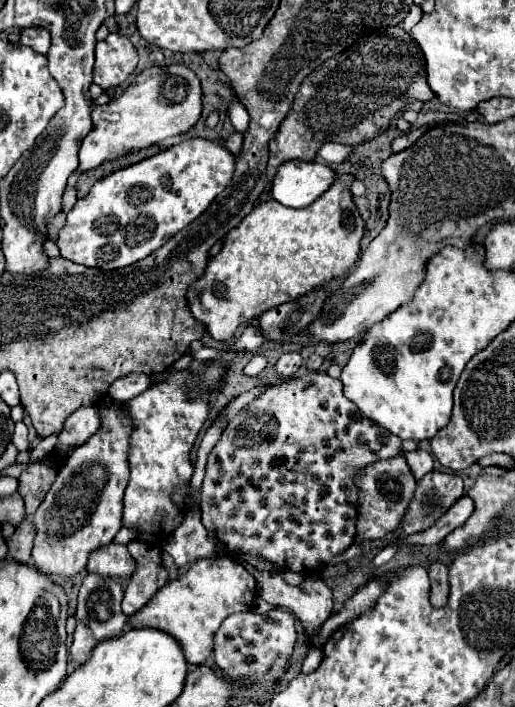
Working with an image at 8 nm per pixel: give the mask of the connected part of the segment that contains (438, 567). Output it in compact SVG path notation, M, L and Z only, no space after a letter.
M431 563L427 571L431 579L431 603L443 607L449 599L449 567L443 563Z

